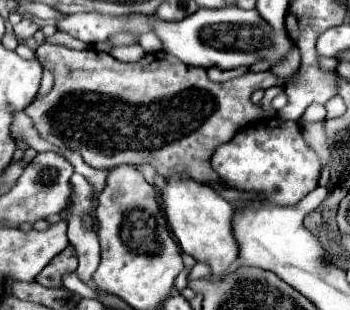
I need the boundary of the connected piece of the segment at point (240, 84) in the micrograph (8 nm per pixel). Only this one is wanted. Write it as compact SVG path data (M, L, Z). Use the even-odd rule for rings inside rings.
M43 42L37 48L37 58L53 74L55 84L47 96L35 98L25 108L25 112L33 118L37 132L47 142L77 150L83 160L97 170L109 170L117 164L153 164L165 178L171 174L187 172L197 182L219 182L219 176L209 166L209 158L215 148L231 140L239 128L255 120L265 119L262 108L249 104L251 92L257 88L265 90L269 86L285 84L285 80L279 80L269 72L247 72L239 78L215 84L207 78L207 72L203 68L187 66L167 52L153 52L139 62L125 64L115 60L111 54L99 52L95 48L71 50L67 46Z

